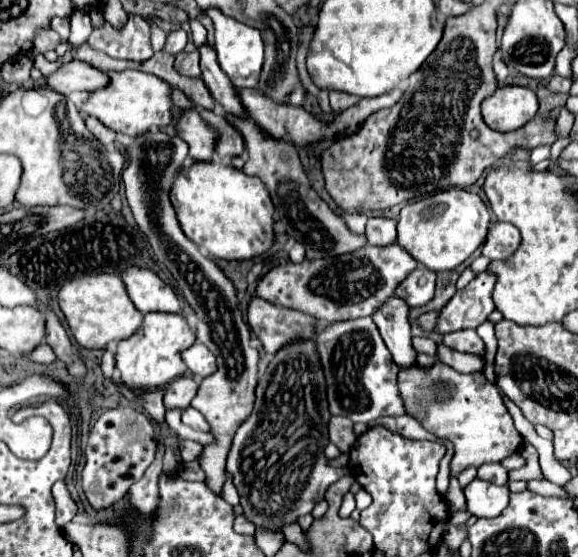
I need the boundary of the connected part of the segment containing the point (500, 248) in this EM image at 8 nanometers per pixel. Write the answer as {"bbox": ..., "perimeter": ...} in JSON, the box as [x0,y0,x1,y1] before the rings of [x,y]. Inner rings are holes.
{"bbox":[481,222,519,260],"perimeter":[[[493,222],[489,226],[487,240],[481,248],[481,254],[489,260],[505,260],[519,246],[519,230],[507,222]]]}

